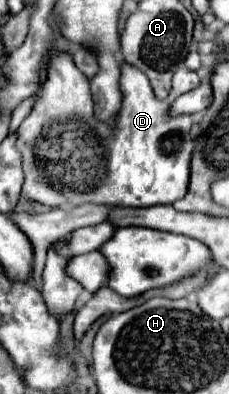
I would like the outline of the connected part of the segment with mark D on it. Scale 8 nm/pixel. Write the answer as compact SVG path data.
M55 53L49 69L47 69L47 81L41 87L41 95L31 111L31 115L21 123L19 127L19 141L17 149L23 155L23 171L25 171L25 183L21 195L27 199L39 201L39 191L35 189L35 183L47 183L47 193L51 191L51 201L45 201L47 205L57 205L61 199L57 195L67 193L67 201L71 205L83 205L83 203L105 203L111 207L153 207L153 205L173 205L177 199L181 199L187 193L189 185L189 161L193 153L193 139L189 135L191 131L191 117L169 117L169 105L173 99L177 99L181 93L191 91L201 83L201 77L197 71L189 71L187 67L179 67L173 75L173 87L167 99L159 101L155 99L149 79L139 69L131 67L129 63L123 63L121 69L121 89L123 89L123 109L119 117L119 129L109 129L105 123L97 123L93 113L93 99L89 91L89 79L75 67L69 53Z

